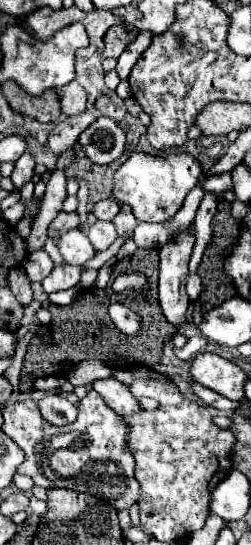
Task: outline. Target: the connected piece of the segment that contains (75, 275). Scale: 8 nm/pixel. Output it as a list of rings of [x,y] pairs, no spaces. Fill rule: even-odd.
[[[56,265],[56,269],[42,281],[42,287],[46,293],[52,291],[62,291],[62,289],[70,289],[80,281],[80,267],[72,267],[72,265]]]

